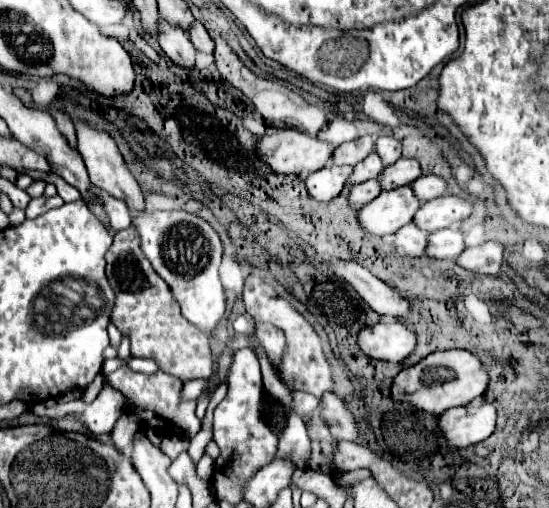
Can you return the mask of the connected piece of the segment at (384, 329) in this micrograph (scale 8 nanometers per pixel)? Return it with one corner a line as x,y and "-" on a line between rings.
382,321
374,327
364,327
358,333
358,345
374,359
400,363
416,349
416,333
400,321

